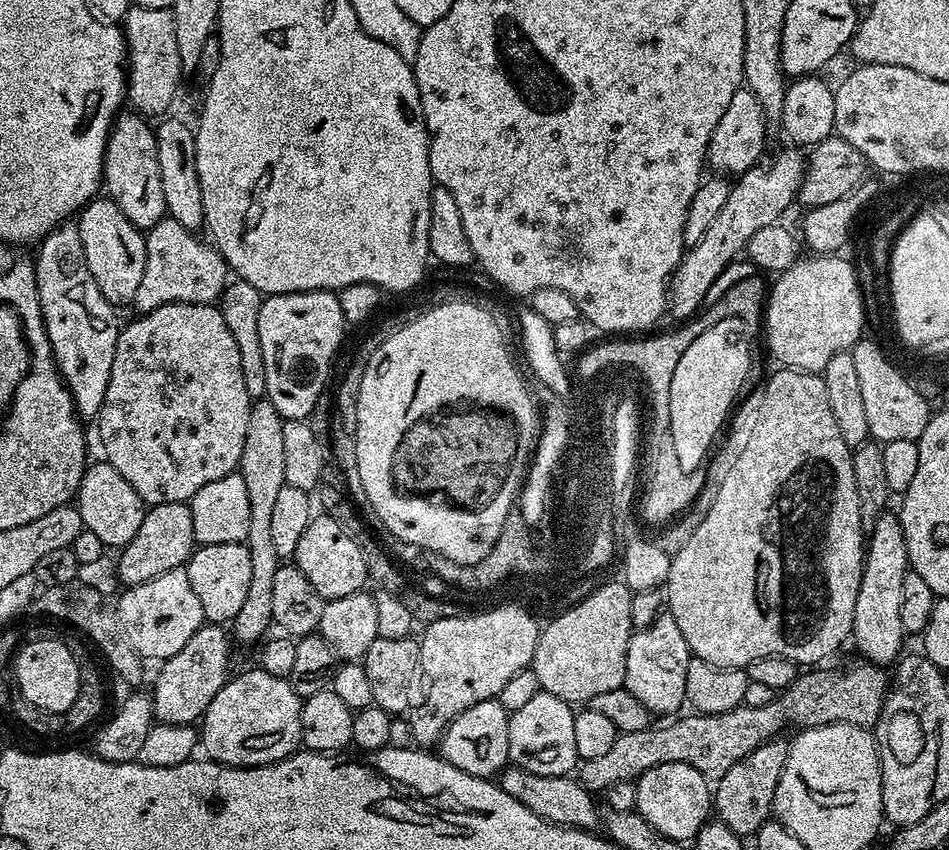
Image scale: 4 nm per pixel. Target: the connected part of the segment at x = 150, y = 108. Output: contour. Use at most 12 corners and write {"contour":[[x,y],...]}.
{"contour":[[171,9],[125,16],[129,103],[161,117],[184,78]]}

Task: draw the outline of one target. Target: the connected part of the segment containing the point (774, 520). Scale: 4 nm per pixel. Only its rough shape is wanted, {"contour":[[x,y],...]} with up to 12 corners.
{"contour":[[781,367],[666,608],[697,660],[849,643],[866,530],[823,375]]}

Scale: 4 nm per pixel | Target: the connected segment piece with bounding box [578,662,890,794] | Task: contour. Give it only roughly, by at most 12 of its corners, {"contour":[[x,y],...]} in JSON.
{"contour":[[797,675],[766,706],[621,732],[589,792],[686,762],[715,782],[784,727],[875,729],[890,676]]}

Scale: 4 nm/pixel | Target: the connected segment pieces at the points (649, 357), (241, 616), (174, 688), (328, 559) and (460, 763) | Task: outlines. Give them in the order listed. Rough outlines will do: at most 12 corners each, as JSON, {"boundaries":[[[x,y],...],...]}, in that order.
{"boundaries":[[[748,276],[673,332],[608,338],[579,358],[672,368],[686,346],[726,318],[752,330],[766,312],[766,284]],[[250,410],[238,475],[250,497],[250,590],[230,622],[235,643],[273,627],[272,528],[286,486],[285,419]],[[205,623],[159,665],[153,717],[195,725],[230,678],[229,633]],[[323,514],[294,563],[325,602],[370,580],[363,550]],[[499,699],[470,706],[438,741],[450,766],[483,780],[510,764]]]}

